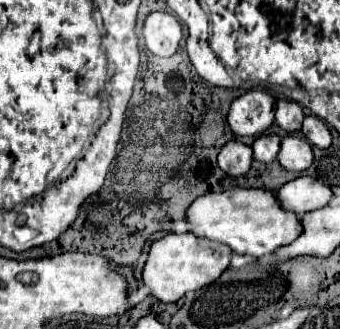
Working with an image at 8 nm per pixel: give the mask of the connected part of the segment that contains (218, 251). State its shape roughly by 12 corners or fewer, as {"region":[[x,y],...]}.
{"region":[[193,233],[151,245],[143,281],[163,303],[219,279],[233,251]]}

